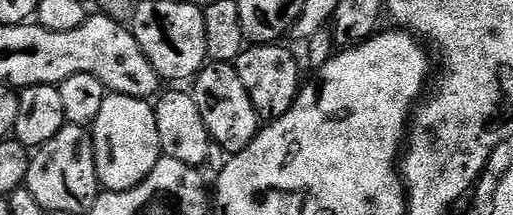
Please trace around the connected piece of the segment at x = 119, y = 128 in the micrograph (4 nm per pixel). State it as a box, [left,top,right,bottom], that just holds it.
[93,93,161,192]

